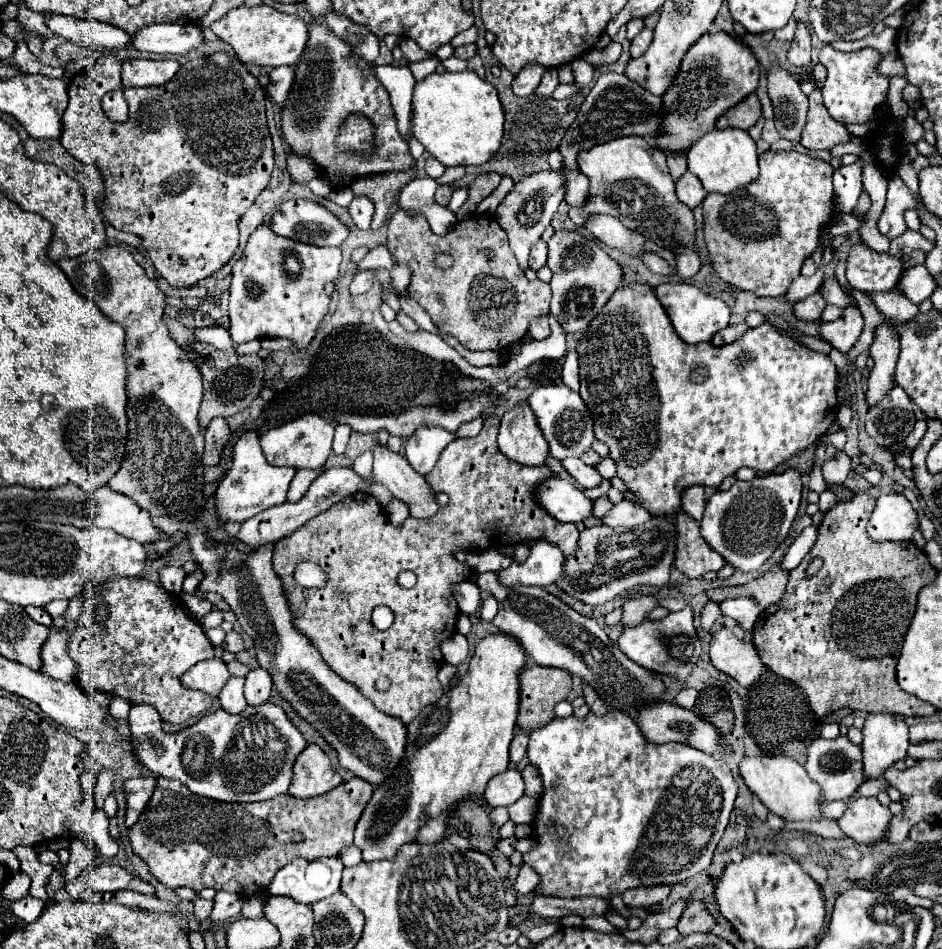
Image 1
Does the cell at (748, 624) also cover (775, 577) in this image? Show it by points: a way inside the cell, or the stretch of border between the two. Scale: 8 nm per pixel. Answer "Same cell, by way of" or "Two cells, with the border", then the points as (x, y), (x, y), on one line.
Two cells, with the border (720, 603), (724, 602), (724, 600), (732, 598), (750, 598), (750, 600), (755, 600), (759, 605), (761, 605), (761, 609), (763, 611)

